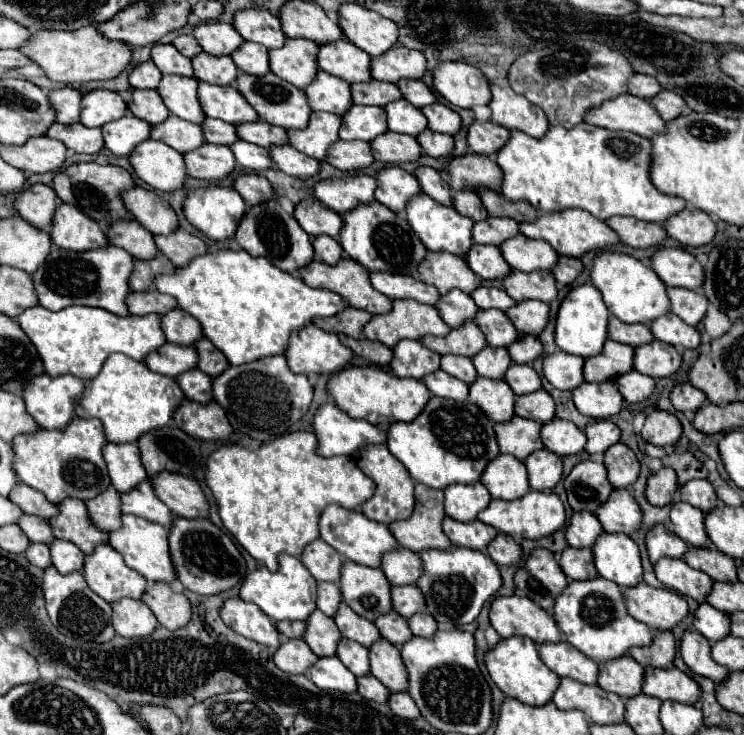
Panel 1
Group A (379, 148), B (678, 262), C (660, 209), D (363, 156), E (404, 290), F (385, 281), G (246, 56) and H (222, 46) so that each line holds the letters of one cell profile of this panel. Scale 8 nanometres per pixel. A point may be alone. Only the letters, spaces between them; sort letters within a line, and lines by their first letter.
A
B
C
D
E F
G
H

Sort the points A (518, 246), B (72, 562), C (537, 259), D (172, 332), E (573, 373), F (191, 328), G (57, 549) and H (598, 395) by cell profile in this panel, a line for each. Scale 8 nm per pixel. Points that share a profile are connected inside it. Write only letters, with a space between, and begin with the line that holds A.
A C
B G
D F
E
H

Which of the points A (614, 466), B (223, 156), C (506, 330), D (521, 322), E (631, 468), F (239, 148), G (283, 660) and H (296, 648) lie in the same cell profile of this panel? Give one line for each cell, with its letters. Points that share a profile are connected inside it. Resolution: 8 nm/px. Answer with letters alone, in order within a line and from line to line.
A E
B
C
D
F
G H

